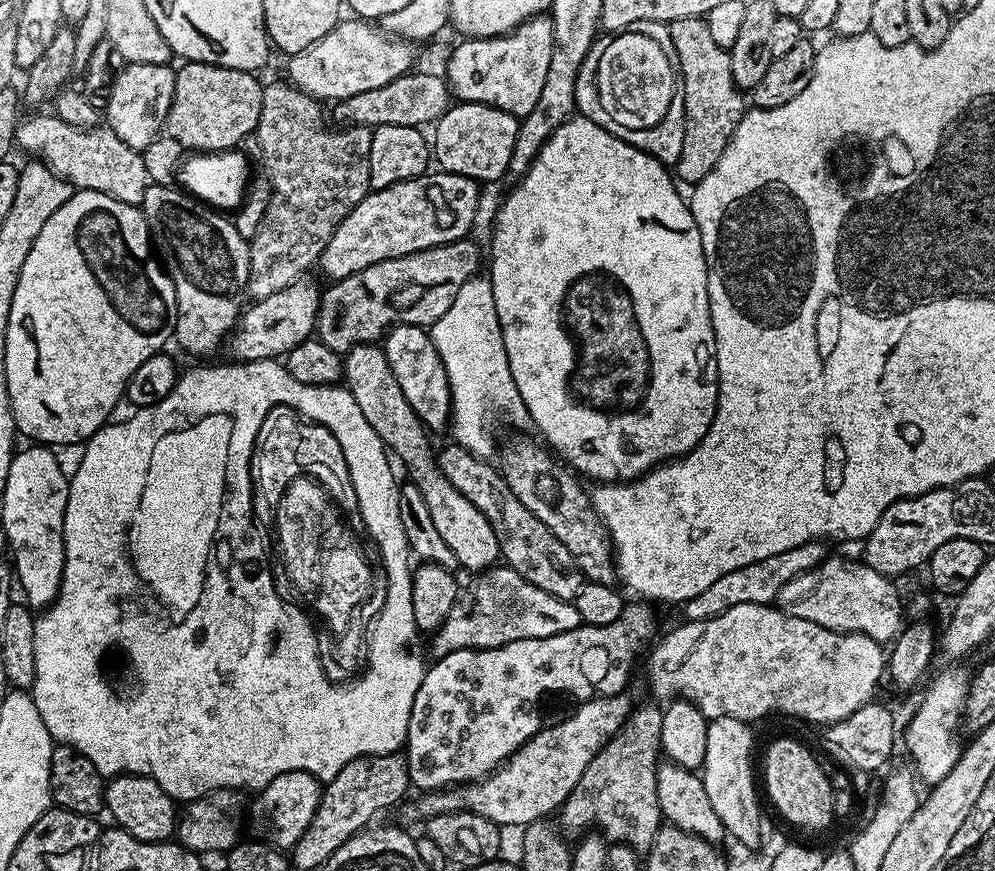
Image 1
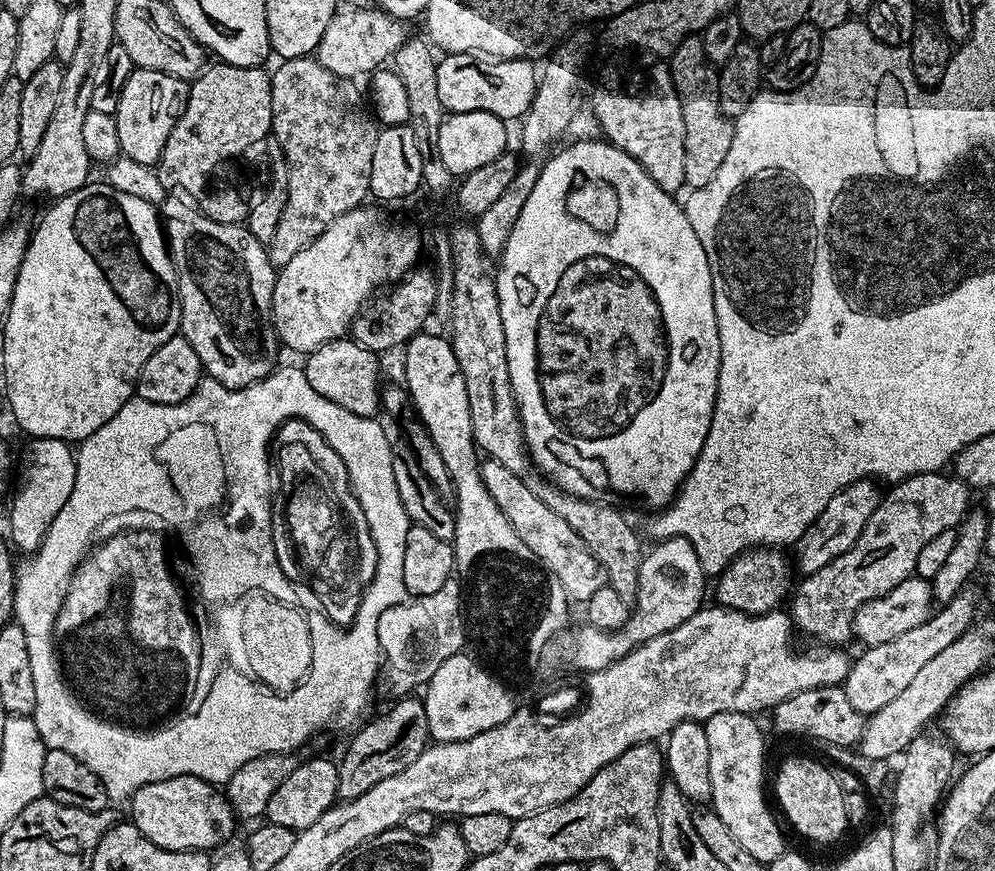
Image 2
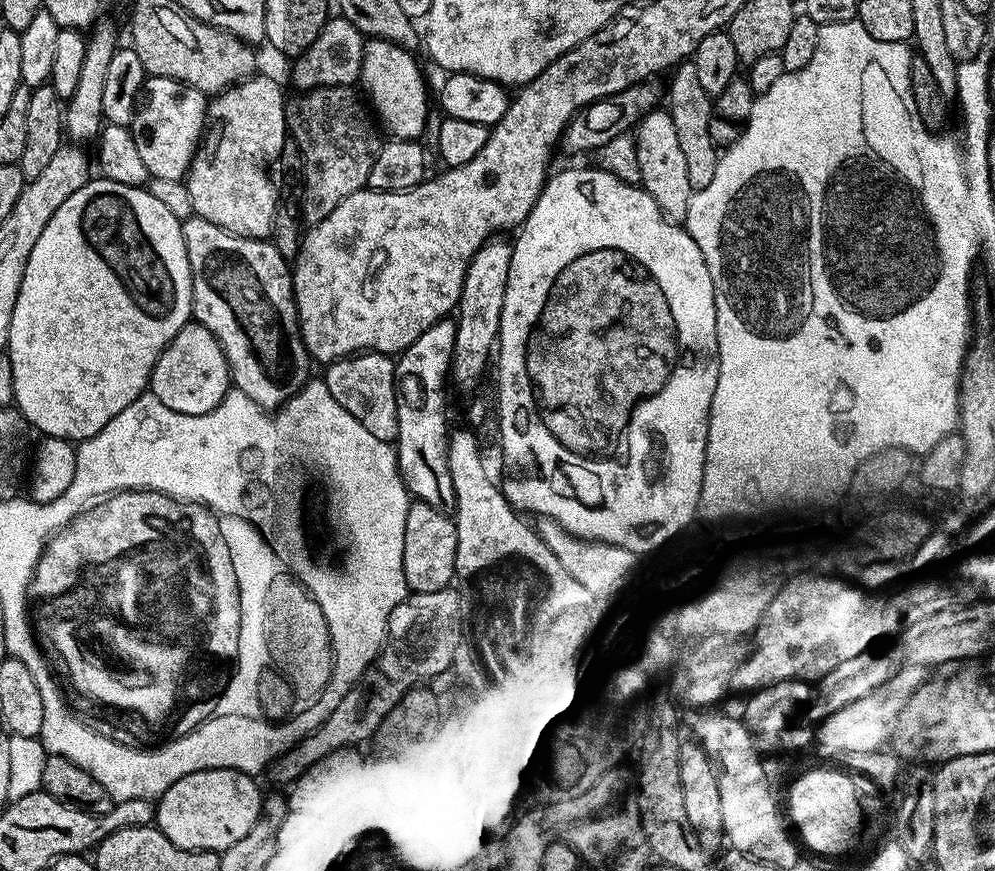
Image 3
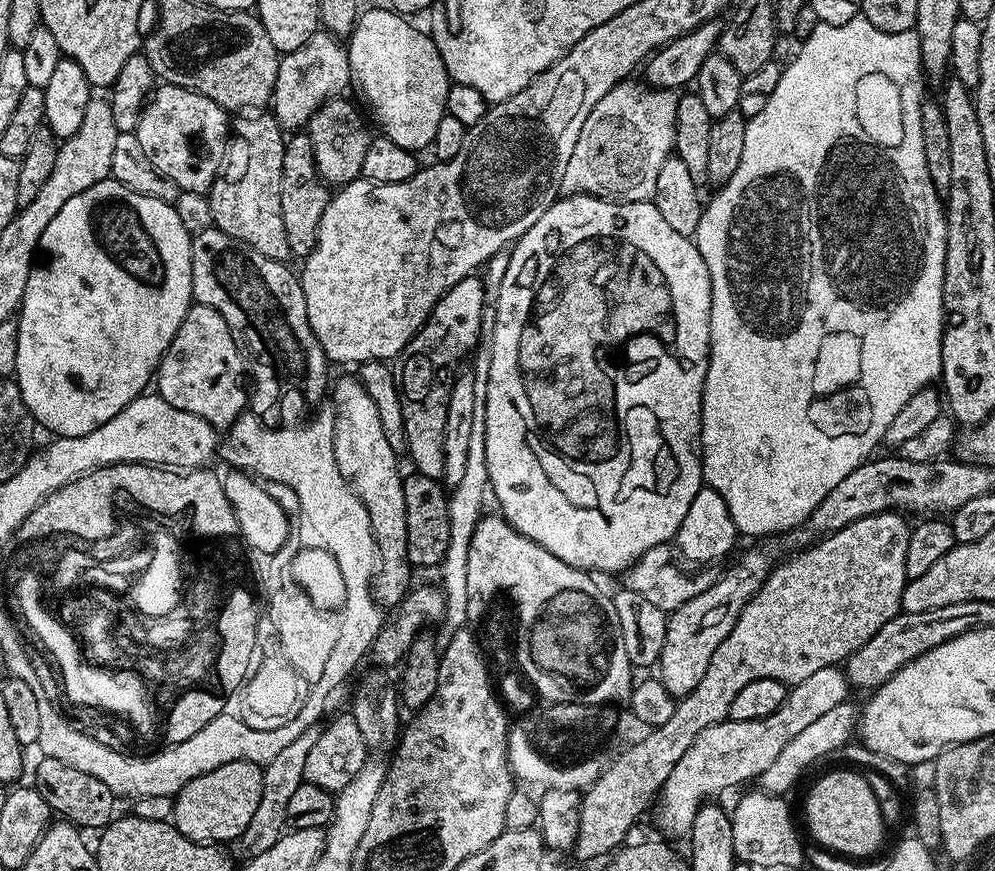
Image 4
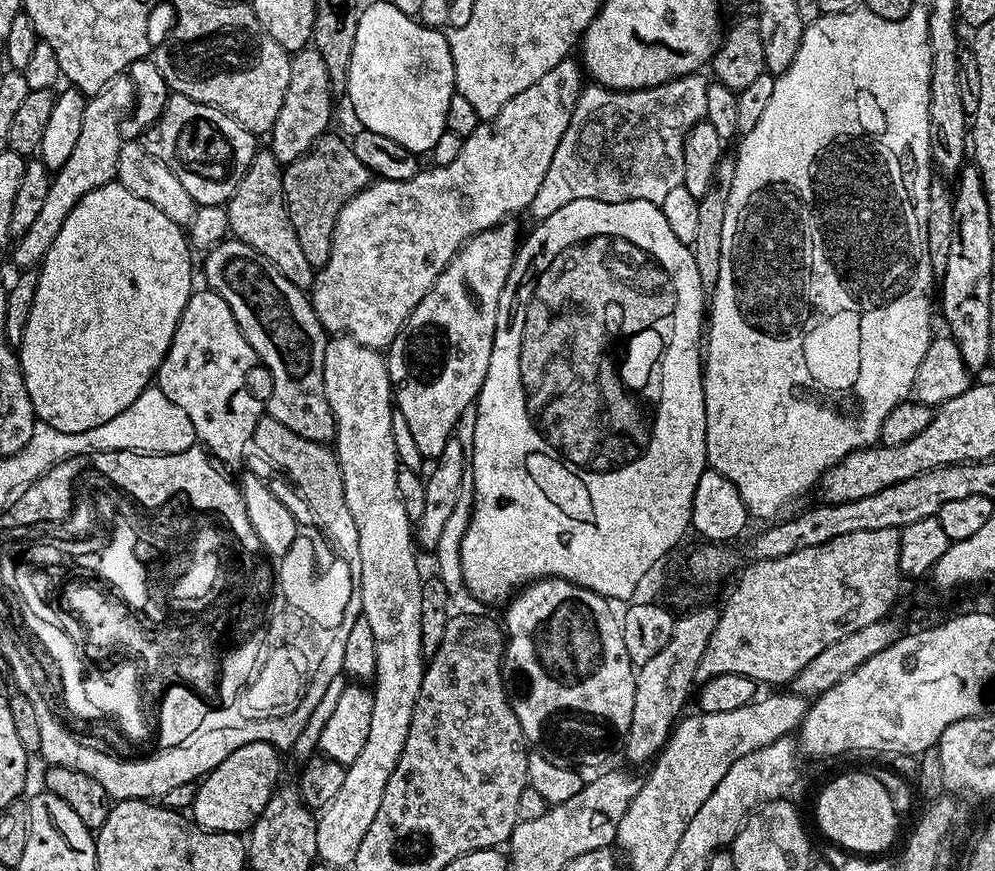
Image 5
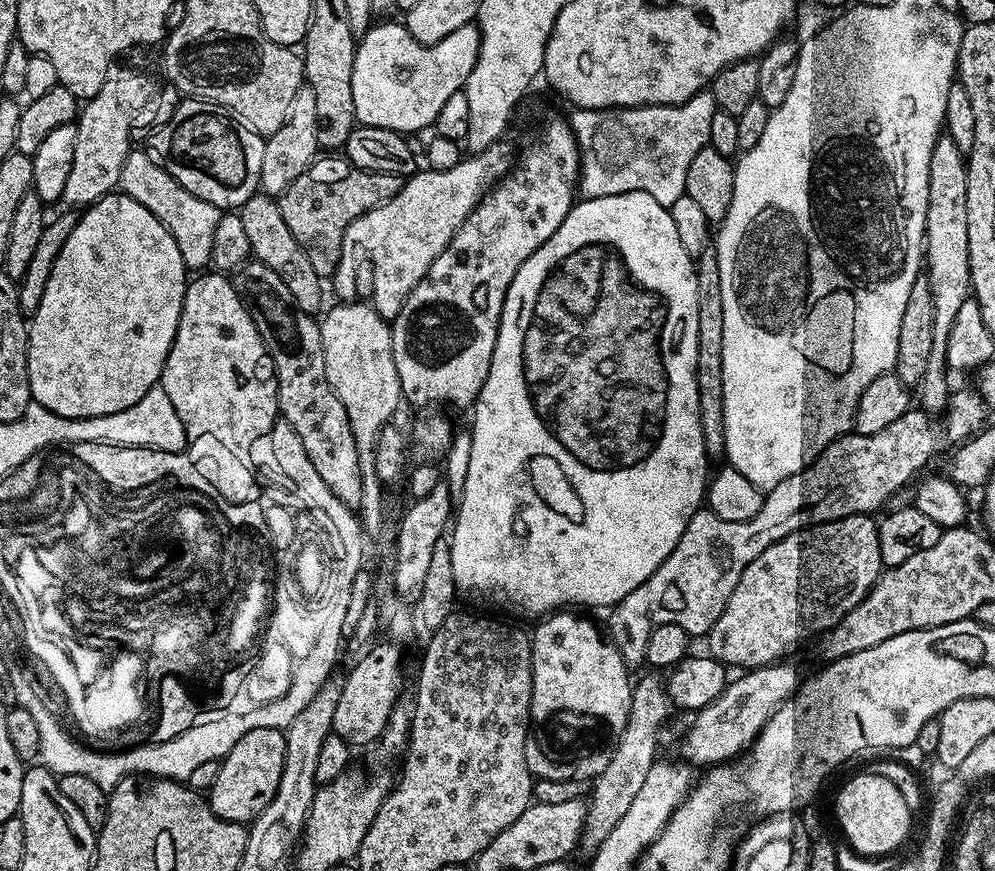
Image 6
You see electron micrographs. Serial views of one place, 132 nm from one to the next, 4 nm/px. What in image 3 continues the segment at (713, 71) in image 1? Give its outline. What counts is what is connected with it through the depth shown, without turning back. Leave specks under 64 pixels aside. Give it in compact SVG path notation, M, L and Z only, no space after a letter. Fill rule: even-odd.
M691 62L675 65L671 73L672 81L666 84L666 110L674 118L674 131L678 133L678 143L682 145L682 155L686 158L686 171L690 174L692 189L710 186L718 159L718 146L710 136L713 97L702 90L696 67ZM676 72L676 73L675 73ZM668 100L668 104L667 104Z

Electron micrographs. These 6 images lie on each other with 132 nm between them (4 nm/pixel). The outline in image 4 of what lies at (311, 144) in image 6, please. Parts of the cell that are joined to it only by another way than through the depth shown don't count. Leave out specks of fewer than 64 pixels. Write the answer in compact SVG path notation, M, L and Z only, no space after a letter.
M318 30L298 50L281 55L278 78L274 82L270 101L271 115L285 130L300 130L308 119L330 99L339 97L344 87L349 87L352 71L348 65L347 47L337 37Z

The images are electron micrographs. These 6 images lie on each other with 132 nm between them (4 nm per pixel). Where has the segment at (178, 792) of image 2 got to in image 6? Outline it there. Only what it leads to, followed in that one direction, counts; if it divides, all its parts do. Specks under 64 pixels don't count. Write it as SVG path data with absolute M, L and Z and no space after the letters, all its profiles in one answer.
M255 728L250 734L234 742L234 750L225 754L220 761L218 778L207 793L206 799L212 805L214 814L224 820L251 822L274 798L278 782L282 778L282 766L286 762L286 738L278 728Z

